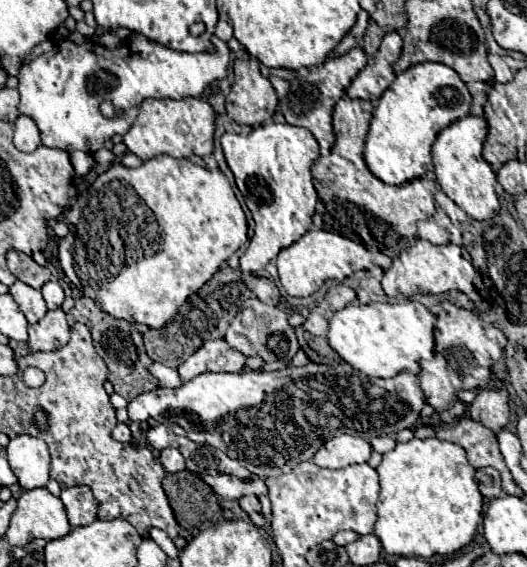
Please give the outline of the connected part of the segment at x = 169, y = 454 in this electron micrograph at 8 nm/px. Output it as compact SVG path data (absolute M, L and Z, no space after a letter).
M168 447L160 453L160 463L166 469L166 473L178 473L178 471L184 469L184 457L174 447Z

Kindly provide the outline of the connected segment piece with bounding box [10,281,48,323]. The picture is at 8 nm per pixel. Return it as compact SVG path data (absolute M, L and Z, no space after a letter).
M16 281L16 283L10 287L10 295L12 295L12 299L18 303L20 311L26 315L28 323L40 321L40 319L44 317L44 313L48 311L42 293L36 291L36 289L32 289L30 285L26 285L26 283L22 283L22 281Z

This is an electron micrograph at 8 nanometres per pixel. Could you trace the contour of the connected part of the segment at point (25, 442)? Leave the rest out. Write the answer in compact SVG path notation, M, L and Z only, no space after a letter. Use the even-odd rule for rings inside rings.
M18 435L6 447L8 461L22 489L46 487L50 479L50 453L42 439Z

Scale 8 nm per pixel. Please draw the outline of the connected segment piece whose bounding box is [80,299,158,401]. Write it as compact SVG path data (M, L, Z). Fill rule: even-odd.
M88 299L80 305L80 321L90 329L96 353L108 365L108 369L110 369L108 379L112 381L114 391L118 395L132 401L136 395L140 395L144 391L152 391L152 389L158 387L158 379L148 371L148 367L152 365L152 359L146 355L144 345L142 345L142 335L136 331L136 327L132 323L104 313L102 309L98 309Z

